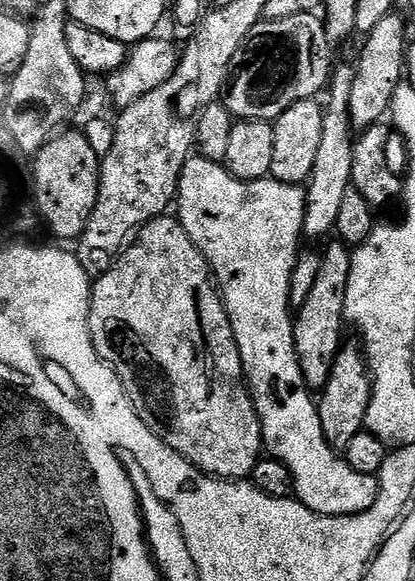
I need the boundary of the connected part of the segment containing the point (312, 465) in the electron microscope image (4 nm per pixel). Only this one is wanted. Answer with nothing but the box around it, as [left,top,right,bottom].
[175,156,379,518]

